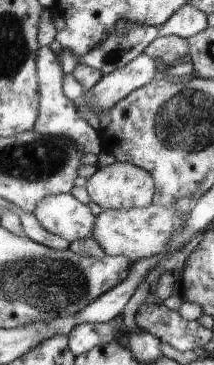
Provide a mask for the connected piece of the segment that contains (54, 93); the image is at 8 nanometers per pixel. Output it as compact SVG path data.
M49 46L41 47L37 52L37 81L40 85L40 114L38 115L34 132L42 135L66 135L75 140L78 148L84 153L98 154L102 150L99 132L76 110L75 101L70 100L63 91L65 75L60 55L53 52Z

